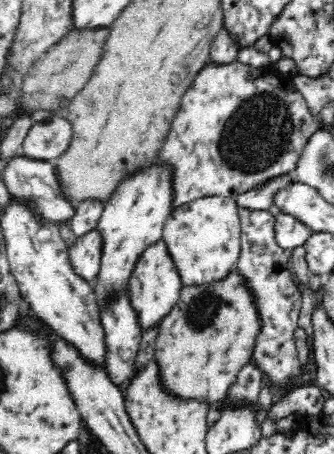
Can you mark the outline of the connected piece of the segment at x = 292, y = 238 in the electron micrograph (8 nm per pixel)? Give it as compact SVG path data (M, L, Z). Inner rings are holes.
M282 211L276 215L275 228L276 241L285 250L293 250L295 247L304 245L314 232L311 227L302 223L302 220Z

